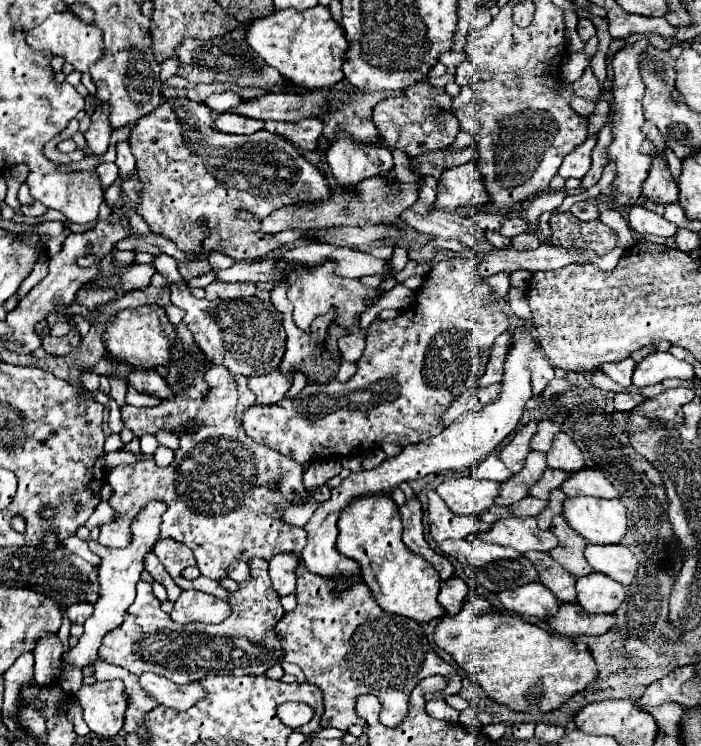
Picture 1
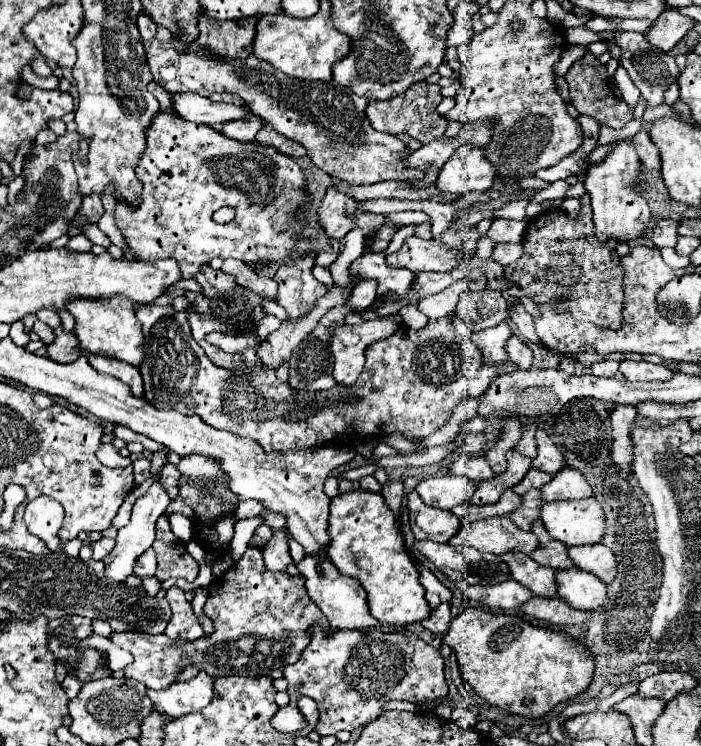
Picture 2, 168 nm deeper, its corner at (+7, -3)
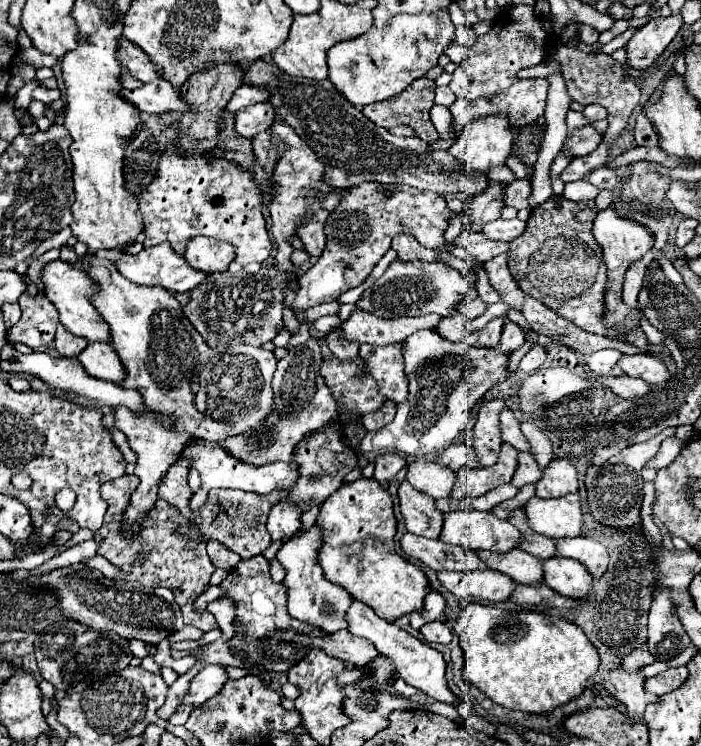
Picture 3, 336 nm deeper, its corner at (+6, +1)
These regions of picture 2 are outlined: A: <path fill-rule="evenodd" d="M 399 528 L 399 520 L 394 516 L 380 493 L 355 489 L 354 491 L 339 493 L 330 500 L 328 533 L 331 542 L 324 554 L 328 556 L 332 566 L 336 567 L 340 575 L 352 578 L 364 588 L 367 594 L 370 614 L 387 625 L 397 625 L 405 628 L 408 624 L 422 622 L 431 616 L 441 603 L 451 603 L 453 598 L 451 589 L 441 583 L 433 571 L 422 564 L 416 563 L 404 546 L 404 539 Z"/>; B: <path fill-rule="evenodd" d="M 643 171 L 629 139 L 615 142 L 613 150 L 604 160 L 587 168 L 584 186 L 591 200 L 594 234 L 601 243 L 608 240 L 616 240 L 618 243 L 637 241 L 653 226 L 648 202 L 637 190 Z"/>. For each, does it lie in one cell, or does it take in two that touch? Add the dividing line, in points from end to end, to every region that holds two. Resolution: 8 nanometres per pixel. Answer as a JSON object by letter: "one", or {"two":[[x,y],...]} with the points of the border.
{"A":{"two":[[418,564],[419,582],[424,589],[425,601],[432,612]]},"B":"one"}

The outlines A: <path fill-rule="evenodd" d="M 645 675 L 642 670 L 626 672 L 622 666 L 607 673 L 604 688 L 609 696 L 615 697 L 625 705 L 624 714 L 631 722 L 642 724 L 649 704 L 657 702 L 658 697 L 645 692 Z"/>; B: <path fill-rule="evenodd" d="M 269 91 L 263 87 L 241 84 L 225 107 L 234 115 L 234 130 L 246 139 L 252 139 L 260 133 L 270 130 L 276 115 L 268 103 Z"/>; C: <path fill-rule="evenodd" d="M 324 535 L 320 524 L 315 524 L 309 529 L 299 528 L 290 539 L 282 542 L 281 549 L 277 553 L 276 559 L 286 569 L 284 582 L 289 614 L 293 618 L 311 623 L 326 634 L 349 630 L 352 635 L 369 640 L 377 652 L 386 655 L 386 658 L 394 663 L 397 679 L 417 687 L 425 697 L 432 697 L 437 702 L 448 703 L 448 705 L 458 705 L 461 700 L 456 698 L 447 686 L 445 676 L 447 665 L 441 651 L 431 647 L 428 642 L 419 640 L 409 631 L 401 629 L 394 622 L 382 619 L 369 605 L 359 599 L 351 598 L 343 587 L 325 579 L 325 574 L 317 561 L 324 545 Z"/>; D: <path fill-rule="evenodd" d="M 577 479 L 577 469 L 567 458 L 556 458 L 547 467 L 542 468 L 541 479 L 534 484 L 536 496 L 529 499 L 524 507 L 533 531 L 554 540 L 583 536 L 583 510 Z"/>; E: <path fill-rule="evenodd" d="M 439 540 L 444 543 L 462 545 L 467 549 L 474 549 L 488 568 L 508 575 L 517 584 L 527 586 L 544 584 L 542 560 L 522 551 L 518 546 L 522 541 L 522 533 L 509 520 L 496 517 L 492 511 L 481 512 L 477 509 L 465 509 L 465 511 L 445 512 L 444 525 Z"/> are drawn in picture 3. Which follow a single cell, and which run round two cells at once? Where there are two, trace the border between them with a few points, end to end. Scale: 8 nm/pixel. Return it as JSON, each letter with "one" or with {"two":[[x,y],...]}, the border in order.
{"A":"one","B":{"two":[[267,102],[255,102],[245,106],[234,116]]},"C":{"two":[[352,598],[344,616],[347,621],[347,629]]},"D":{"two":[[577,493],[567,493],[562,496],[549,498],[536,496]]},"E":{"two":[[518,546],[505,552],[485,549],[477,551]]}}

